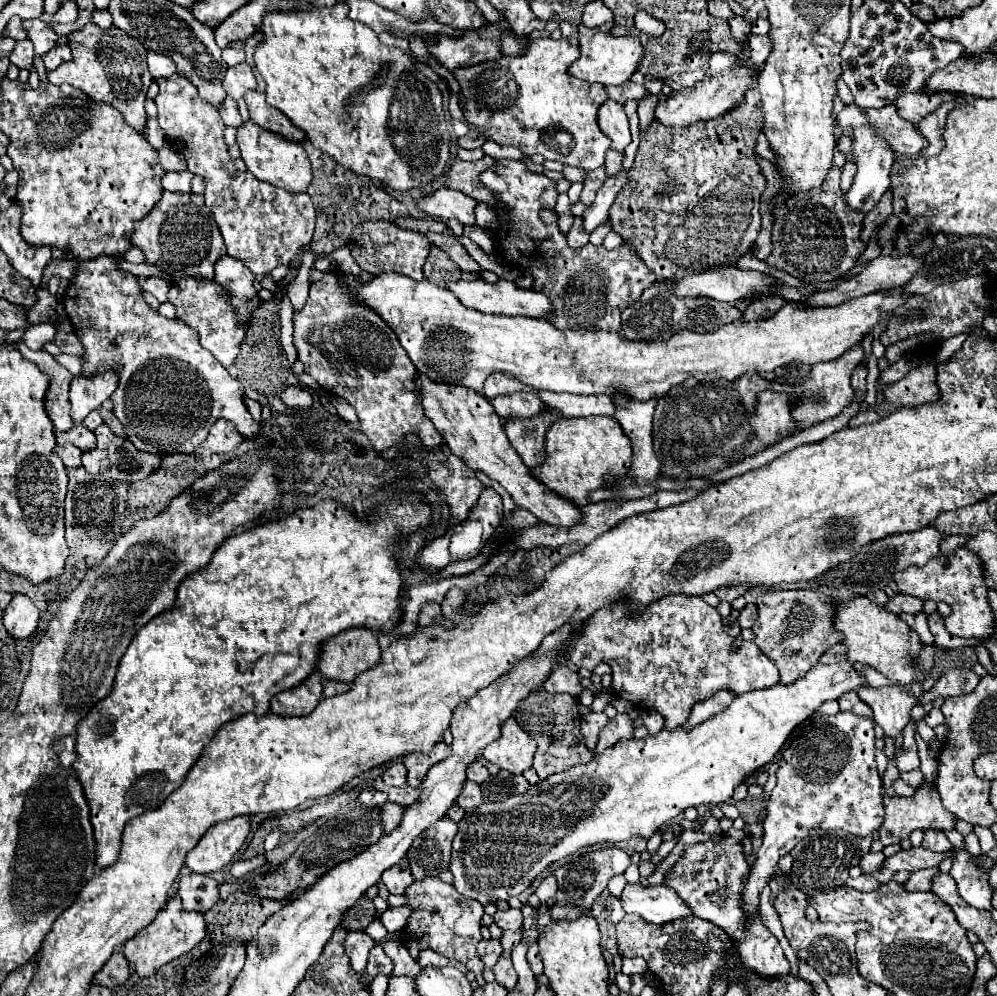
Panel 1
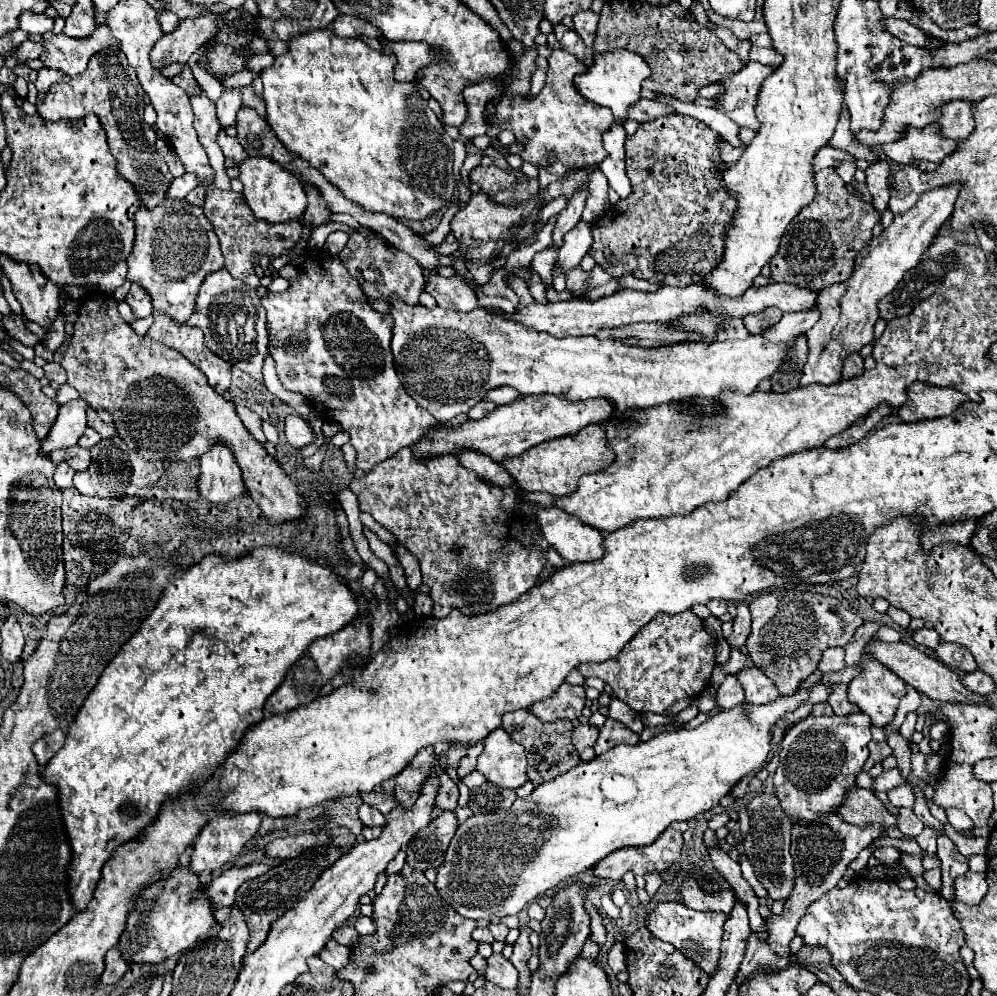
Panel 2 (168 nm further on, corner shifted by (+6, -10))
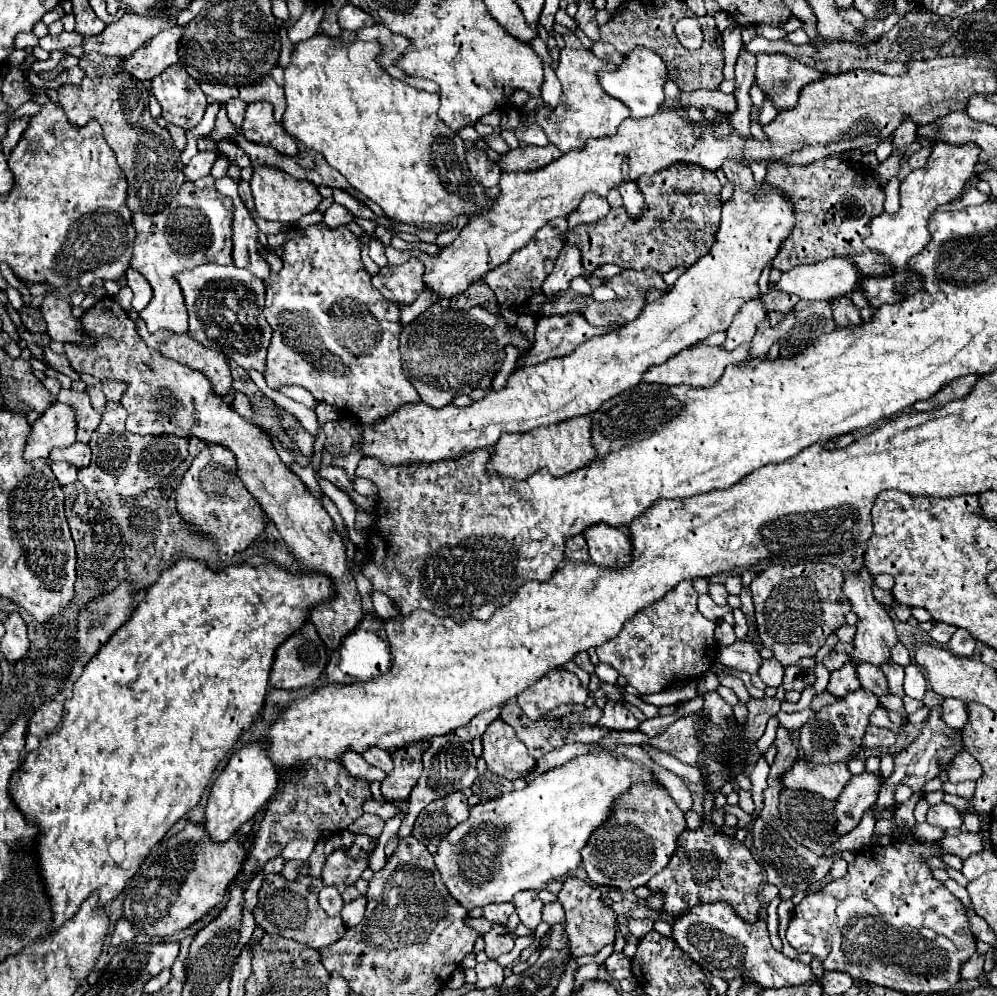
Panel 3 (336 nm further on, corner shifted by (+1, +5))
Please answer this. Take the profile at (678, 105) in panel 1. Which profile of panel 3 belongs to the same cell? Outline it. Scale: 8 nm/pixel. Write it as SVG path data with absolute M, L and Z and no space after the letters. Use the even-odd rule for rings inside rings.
M760 53L756 59L756 83L764 95L774 101L774 107L778 111L796 107L800 89L824 77L824 73L806 67L784 53Z

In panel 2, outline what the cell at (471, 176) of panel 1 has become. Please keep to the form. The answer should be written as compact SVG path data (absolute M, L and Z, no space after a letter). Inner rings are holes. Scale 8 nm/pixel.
M477 166L471 170L469 180L481 188L493 202L505 204L505 206L517 206L523 204L523 200L535 198L539 194L537 178L529 180L517 180L509 172L497 168L497 166Z

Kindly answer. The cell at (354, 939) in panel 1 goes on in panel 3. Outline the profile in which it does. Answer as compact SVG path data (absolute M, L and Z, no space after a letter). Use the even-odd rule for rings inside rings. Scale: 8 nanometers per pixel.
M268 873L258 891L258 905L252 911L256 925L266 935L294 939L298 943L310 945L312 949L322 949L336 943L344 935L346 925L342 917L328 917L326 911L320 907L318 894L323 887L322 881L318 879L300 877L298 881L286 881L282 875Z

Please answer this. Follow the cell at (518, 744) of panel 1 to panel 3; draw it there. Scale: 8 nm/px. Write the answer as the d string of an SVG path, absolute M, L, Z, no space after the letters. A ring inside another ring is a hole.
M496 719L488 725L482 735L482 743L482 759L486 761L488 771L506 777L508 781L526 777L536 765L524 749L524 743L516 737L516 733L512 733L510 725L504 725L504 721Z

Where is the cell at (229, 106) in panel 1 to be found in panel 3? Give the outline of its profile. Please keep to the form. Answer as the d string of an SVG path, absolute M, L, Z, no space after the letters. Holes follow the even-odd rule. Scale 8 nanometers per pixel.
M222 139L218 143L218 149L220 149L220 155L224 155L230 161L230 165L238 165L240 169L244 169L244 167L250 165L248 157L244 157L244 153L240 153L240 149L236 149L236 145L232 145L230 141Z

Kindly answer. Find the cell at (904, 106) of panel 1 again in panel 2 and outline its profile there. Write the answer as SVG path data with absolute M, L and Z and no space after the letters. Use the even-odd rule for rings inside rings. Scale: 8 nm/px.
M949 100L939 108L939 136L949 138L949 140L959 140L975 128L973 116L971 116L971 106L973 102L965 100Z

